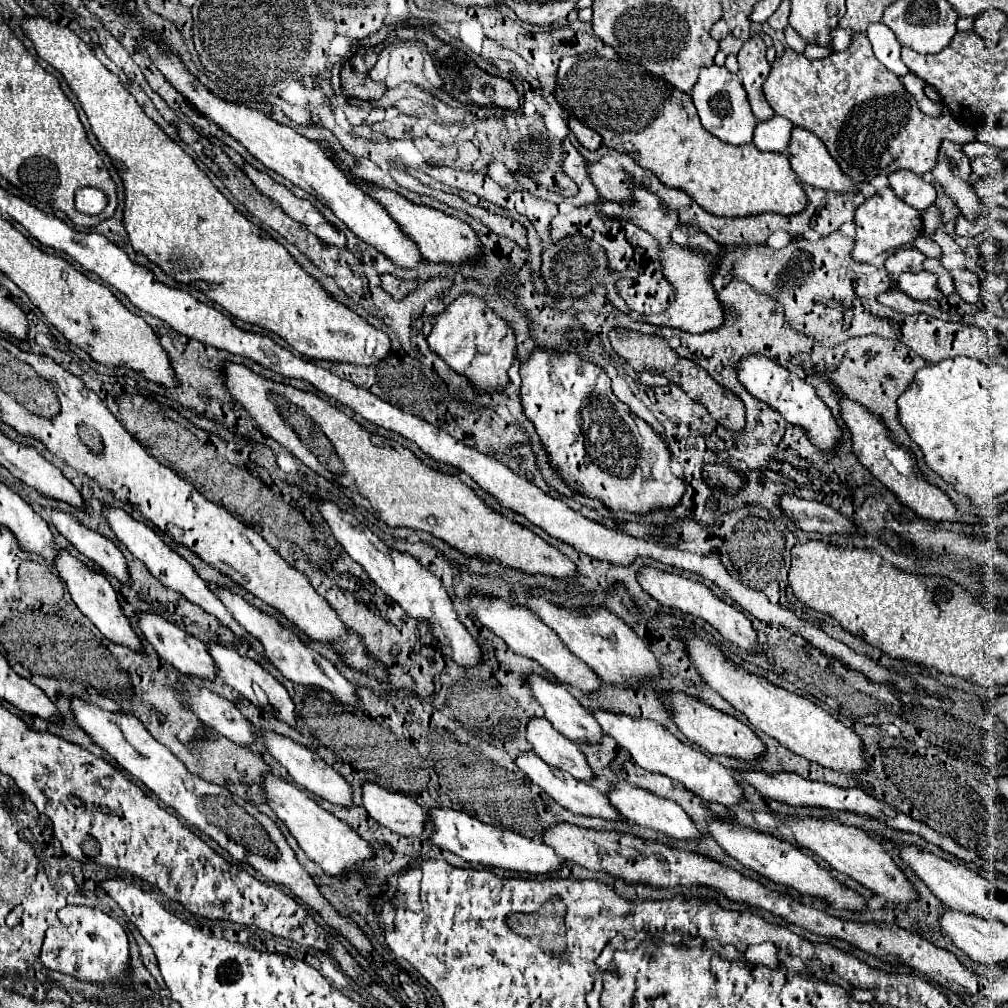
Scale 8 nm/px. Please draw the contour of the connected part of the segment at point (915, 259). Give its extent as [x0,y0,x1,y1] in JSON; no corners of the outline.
[885,247,927,277]

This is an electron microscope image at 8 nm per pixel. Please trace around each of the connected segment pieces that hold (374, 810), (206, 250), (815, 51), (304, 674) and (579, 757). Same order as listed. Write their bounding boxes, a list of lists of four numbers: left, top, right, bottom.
[[361,781,425,837],[23,17,391,367],[804,44,834,59],[209,583,357,705],[525,717,593,781]]

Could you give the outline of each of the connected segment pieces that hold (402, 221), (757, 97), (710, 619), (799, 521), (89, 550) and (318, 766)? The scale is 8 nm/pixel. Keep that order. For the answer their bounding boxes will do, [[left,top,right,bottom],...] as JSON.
[[327,151,479,265],[737,37,773,121],[637,567,757,653],[781,495,853,533],[51,509,129,583],[259,731,353,807]]

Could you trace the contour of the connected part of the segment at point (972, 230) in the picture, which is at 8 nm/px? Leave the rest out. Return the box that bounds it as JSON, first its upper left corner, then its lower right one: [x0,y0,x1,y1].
[955,215,983,237]

